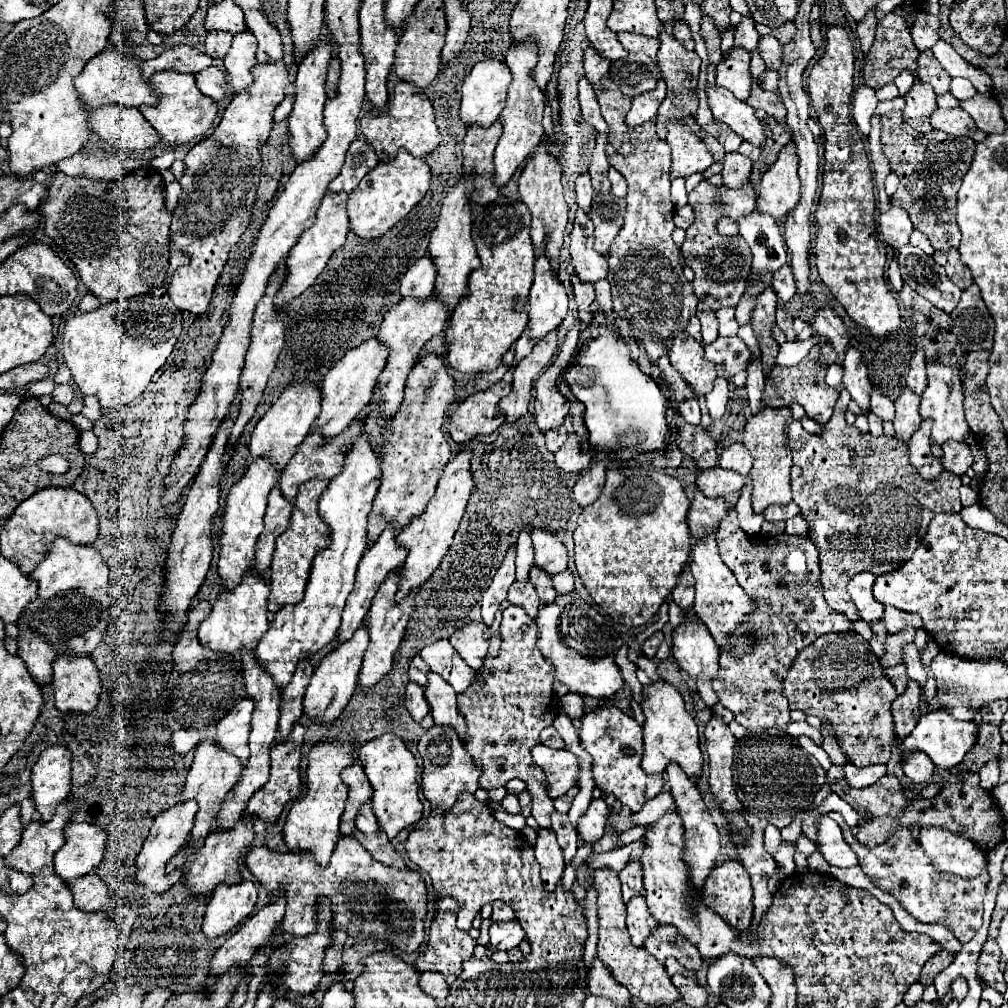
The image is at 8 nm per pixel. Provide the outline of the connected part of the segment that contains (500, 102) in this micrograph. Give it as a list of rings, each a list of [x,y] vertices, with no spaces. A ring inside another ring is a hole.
[[[490,58],[478,62],[462,86],[460,120],[466,126],[476,124],[482,128],[494,124],[504,108],[510,80],[512,76],[504,62]]]

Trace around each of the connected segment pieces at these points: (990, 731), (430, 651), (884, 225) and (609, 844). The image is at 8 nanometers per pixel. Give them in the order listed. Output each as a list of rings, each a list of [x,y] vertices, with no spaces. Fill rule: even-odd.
[[[980,724],[978,740],[976,740],[972,752],[968,756],[964,756],[960,768],[968,770],[968,772],[978,772],[986,762],[998,758],[1000,746],[1002,746],[1002,738],[1000,738],[998,726],[994,726],[994,724]]]
[[[438,640],[420,652],[420,656],[430,666],[430,670],[440,674],[444,680],[448,680],[448,674],[452,668],[452,654],[454,654],[454,650],[448,640]]]
[[[892,206],[890,210],[882,212],[878,218],[878,224],[880,224],[880,232],[882,232],[884,240],[896,250],[908,244],[910,234],[914,230],[906,210],[898,208],[898,206]]]
[[[606,828],[606,834],[593,844],[592,848],[595,854],[599,854],[614,849],[616,842],[618,842],[618,834],[612,828]]]

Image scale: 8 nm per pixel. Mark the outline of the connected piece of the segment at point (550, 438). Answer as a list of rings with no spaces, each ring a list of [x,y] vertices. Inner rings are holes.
[[[564,426],[546,432],[546,444],[548,444],[548,450],[550,450],[550,452],[556,452],[556,450],[566,442],[566,438],[568,438],[568,432],[566,432]]]

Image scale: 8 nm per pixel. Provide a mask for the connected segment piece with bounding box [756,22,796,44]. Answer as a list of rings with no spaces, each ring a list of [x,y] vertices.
[[[784,22],[782,26],[778,26],[778,28],[768,28],[766,30],[766,26],[760,26],[760,24],[756,24],[758,26],[758,32],[760,34],[772,34],[780,44],[786,44],[790,38],[792,38],[792,32],[796,32],[796,28],[794,28],[794,24],[792,22]]]

